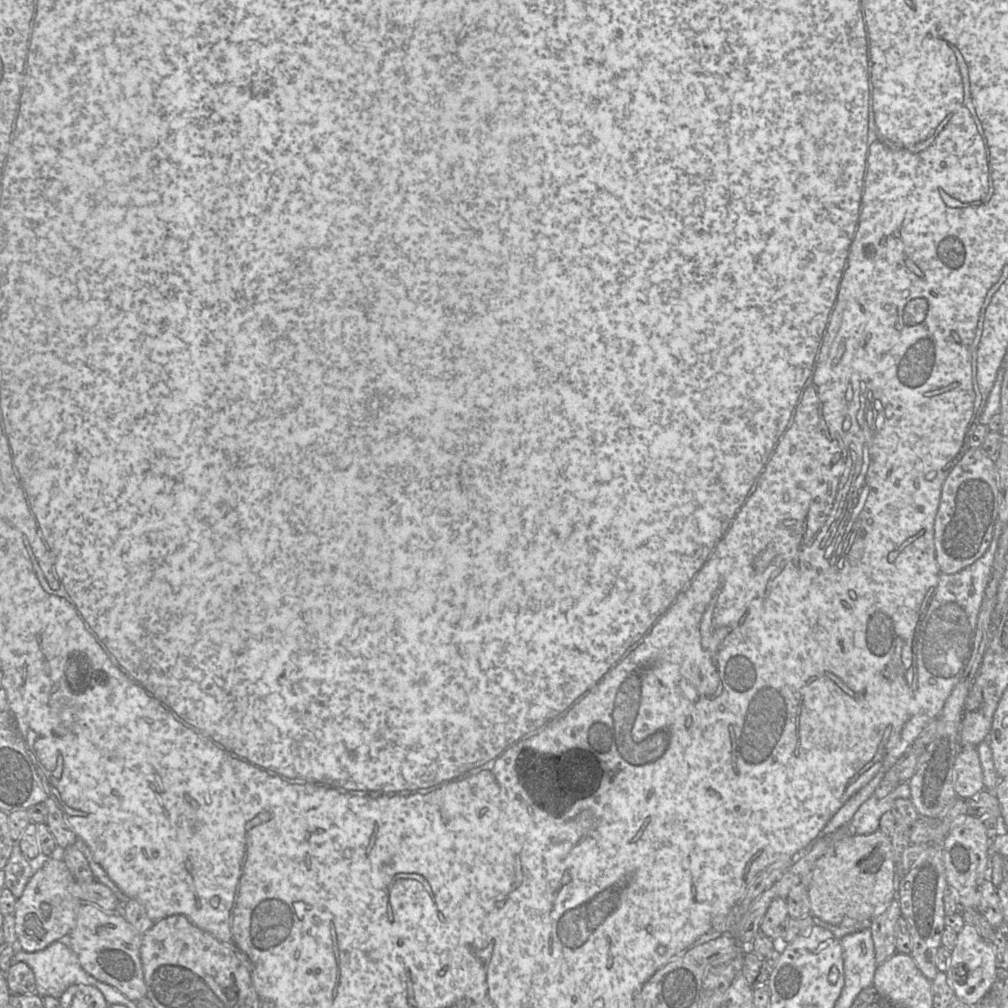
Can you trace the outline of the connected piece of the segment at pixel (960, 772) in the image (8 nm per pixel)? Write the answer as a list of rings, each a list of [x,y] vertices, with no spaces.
[[[964,747],[954,763],[954,790],[962,799],[968,799],[984,790],[983,770],[977,747]]]

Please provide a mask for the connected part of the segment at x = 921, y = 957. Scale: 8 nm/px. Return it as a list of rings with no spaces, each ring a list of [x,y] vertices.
[[[928,843],[913,867],[899,880],[897,887],[897,900],[901,916],[909,925],[912,942],[910,955],[914,959],[922,974],[933,981],[938,973],[937,952],[942,946],[941,938],[945,926],[945,910],[943,898],[948,889],[943,863],[942,843]]]

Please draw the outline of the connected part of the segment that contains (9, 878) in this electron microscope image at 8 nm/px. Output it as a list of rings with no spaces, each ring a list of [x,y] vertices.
[[[15,842],[10,858],[4,867],[5,887],[8,888],[16,899],[23,894],[24,888],[33,874],[42,866],[48,857],[40,854],[36,859],[27,859]]]

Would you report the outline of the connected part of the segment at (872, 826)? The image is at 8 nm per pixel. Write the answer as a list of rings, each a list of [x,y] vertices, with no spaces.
[[[901,782],[885,798],[877,799],[872,795],[859,807],[848,823],[851,834],[868,835],[877,831],[881,816],[891,811],[893,802],[898,798],[910,799],[910,794],[908,782]]]

